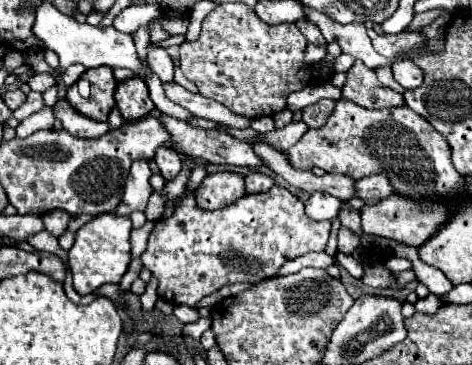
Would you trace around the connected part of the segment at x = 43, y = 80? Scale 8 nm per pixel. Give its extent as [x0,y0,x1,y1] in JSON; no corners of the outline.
[29,74,55,92]

